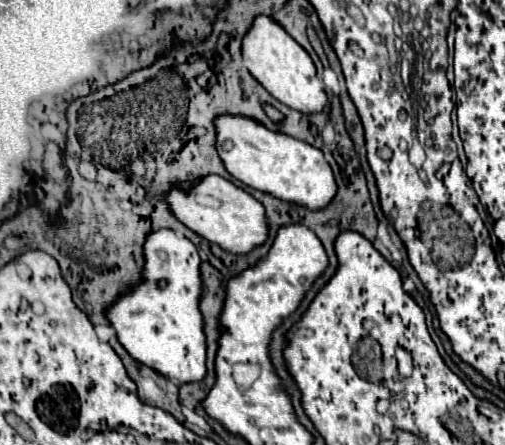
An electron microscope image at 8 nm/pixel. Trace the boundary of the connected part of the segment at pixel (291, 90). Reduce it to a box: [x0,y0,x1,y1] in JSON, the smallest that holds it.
[243,17,327,113]

